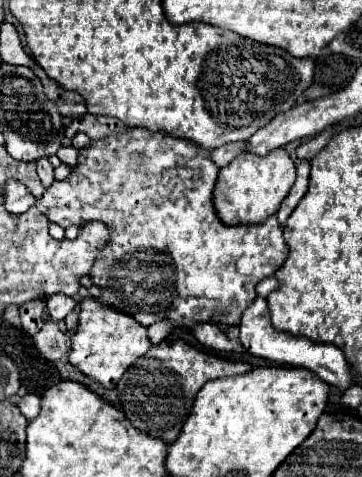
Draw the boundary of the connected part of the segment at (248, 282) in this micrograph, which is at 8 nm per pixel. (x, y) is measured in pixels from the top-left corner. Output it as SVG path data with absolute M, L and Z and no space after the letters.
M126 128L120 134L92 140L88 148L82 148L78 168L66 180L54 182L34 206L62 228L84 226L86 222L104 222L108 226L108 244L90 272L92 284L102 290L98 298L102 304L128 312L146 328L158 320L172 320L188 330L200 322L210 322L226 332L228 326L238 326L242 312L254 302L256 284L284 264L288 246L276 216L270 216L260 226L224 226L212 206L216 176L218 166L210 160L210 150L202 150L190 140Z

